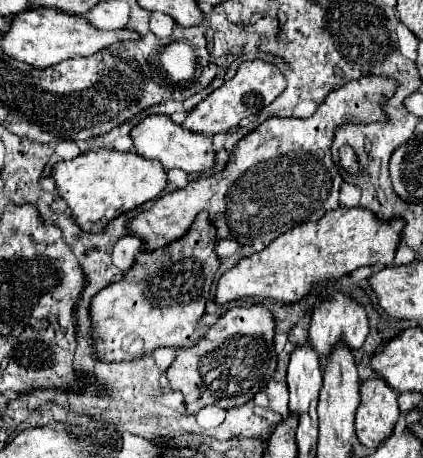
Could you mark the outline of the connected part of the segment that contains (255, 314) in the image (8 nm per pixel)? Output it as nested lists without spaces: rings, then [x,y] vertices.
[[[264,305],[232,307],[208,327],[208,333],[196,345],[176,351],[176,359],[168,367],[166,377],[170,387],[184,395],[188,415],[198,413],[206,405],[218,405],[222,409],[240,407],[266,387],[276,369],[272,323],[272,313]]]

